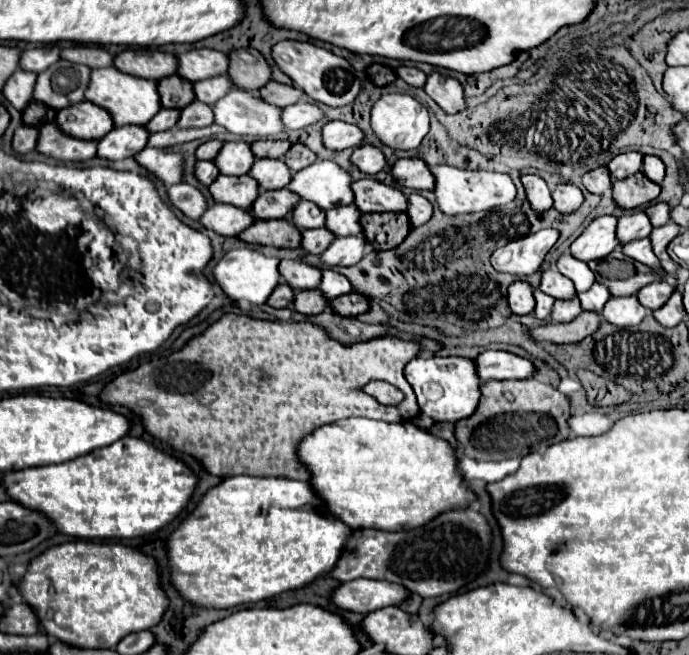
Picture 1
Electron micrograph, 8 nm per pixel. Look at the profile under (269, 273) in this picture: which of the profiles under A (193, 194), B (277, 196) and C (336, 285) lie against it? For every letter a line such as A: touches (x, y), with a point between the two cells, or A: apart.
A: apart
B: apart
C: apart

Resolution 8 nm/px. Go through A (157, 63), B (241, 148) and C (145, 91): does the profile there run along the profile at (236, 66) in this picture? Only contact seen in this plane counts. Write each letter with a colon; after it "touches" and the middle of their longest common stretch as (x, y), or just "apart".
A: apart
B: apart
C: apart

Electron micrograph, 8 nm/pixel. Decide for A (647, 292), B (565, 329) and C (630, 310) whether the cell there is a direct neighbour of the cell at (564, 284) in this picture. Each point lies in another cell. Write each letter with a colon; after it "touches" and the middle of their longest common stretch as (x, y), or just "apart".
A: apart
B: apart
C: apart

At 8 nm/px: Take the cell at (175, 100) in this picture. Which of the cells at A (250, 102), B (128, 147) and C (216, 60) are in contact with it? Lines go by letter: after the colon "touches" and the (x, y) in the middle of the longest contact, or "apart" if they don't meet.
A: apart
B: apart
C: touches (185, 78)

